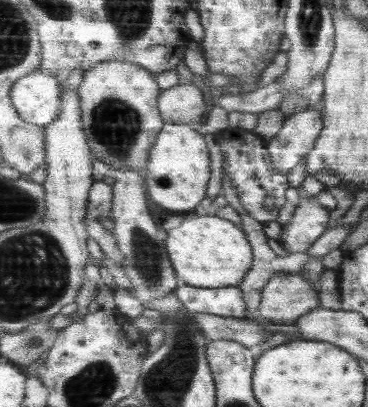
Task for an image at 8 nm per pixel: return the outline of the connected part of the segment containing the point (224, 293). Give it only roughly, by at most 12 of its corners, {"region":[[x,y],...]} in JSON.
{"region":[[182,285],[174,293],[192,313],[244,318],[240,286]]}

